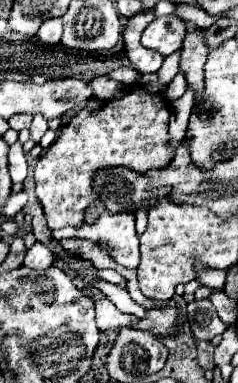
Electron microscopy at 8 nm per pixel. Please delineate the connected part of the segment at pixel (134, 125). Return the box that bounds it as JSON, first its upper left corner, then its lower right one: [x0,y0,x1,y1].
[34,85,170,229]

